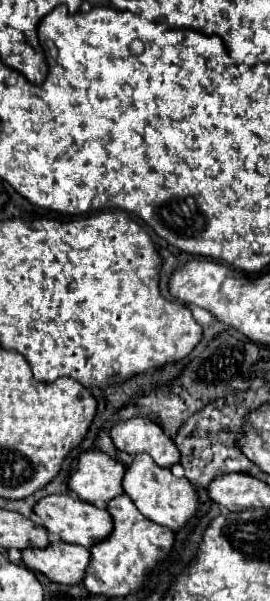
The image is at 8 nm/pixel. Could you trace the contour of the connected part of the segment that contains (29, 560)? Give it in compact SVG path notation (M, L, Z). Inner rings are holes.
M51 542L43 550L23 550L23 564L31 570L43 572L51 582L57 584L81 584L83 570L91 562L91 552L77 544Z

